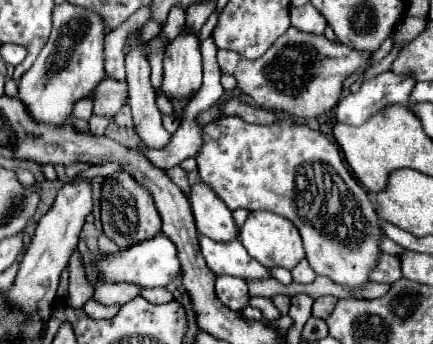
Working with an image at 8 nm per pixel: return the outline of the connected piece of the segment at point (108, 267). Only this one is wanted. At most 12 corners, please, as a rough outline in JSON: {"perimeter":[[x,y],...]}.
{"perimeter":[[166,235],[102,257],[100,279],[166,287],[180,259]]}

